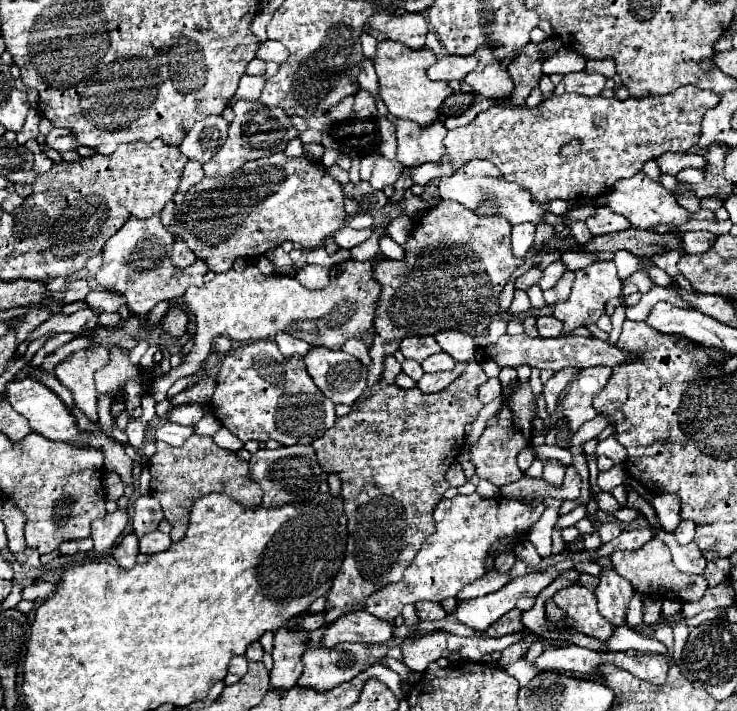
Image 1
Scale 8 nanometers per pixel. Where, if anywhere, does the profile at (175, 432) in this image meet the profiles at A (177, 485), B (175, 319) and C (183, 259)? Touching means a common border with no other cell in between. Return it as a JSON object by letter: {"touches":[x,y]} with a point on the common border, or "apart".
{"A":{"touches":[174,445]},"B":"apart","C":"apart"}

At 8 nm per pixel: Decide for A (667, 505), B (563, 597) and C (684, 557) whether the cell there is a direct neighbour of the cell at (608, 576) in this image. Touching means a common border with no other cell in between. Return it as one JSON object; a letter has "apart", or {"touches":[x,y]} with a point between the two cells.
{"A":"apart","B":{"touches":[602,615]},"C":"apart"}

